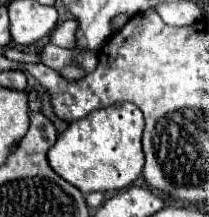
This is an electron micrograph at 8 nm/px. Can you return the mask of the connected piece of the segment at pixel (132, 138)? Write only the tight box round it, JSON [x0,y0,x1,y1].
[48,103,144,195]

